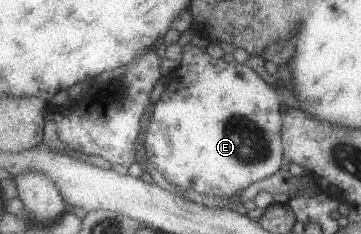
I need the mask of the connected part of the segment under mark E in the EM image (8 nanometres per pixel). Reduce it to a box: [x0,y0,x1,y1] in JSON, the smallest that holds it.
[142,44,285,196]

